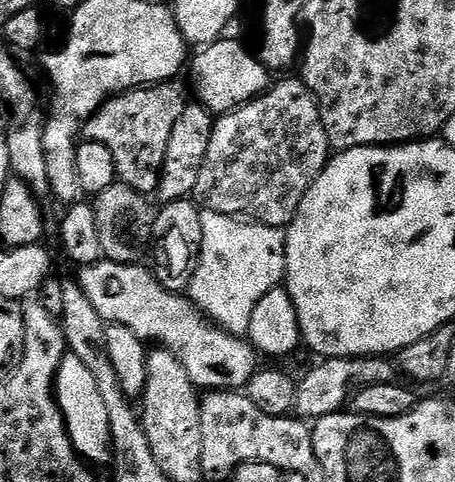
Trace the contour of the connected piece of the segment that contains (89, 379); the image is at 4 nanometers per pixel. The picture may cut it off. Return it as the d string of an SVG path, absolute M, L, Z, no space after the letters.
M72 354L66 355L59 366L55 381L55 395L61 412L65 415L65 425L73 443L73 449L78 456L90 465L109 464L113 458L113 439L111 438L111 422L107 422L107 406L103 404L103 397L99 394L99 386L95 384L95 377L79 358Z

